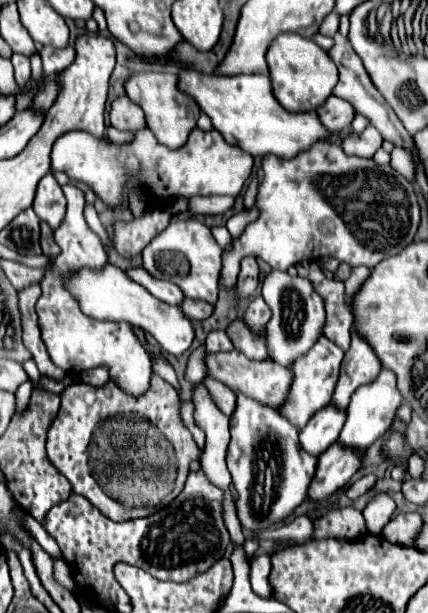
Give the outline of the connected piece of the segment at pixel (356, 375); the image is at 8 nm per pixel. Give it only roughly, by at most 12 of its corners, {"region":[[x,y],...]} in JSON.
{"region":[[352,330],[332,404],[346,408],[380,370],[372,348]]}

